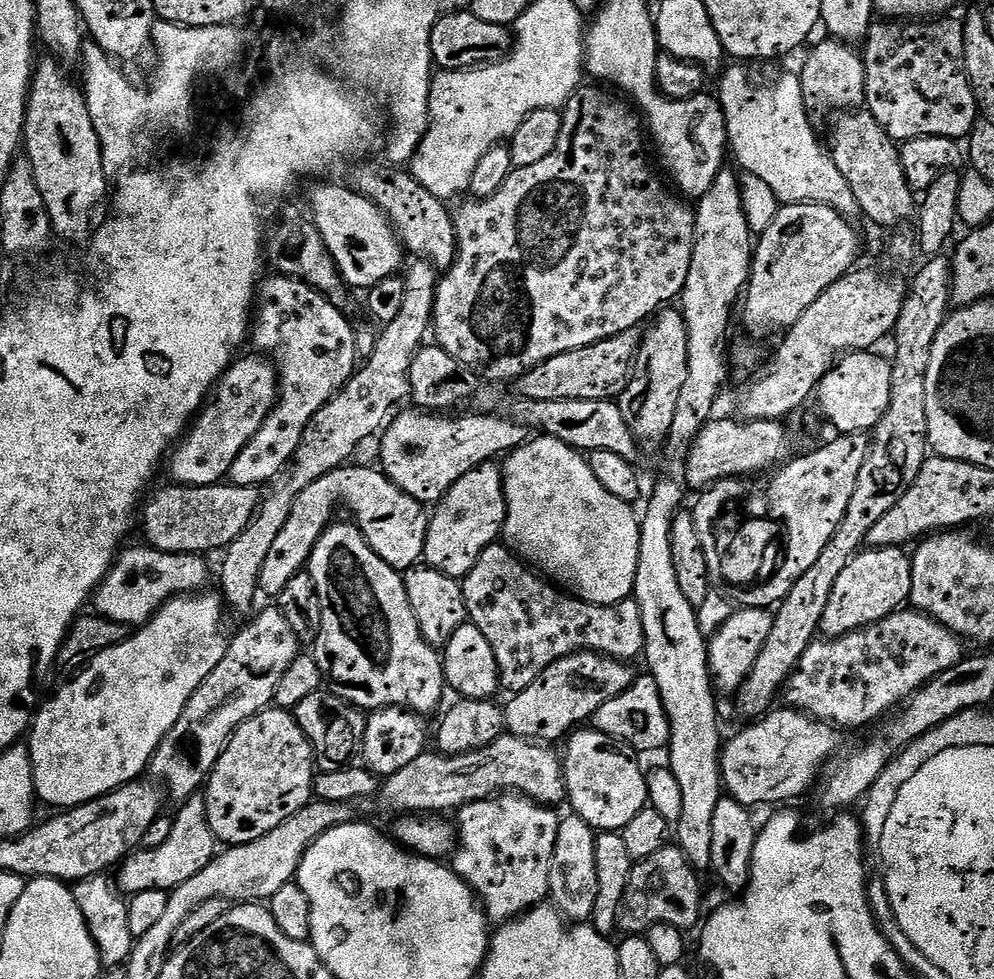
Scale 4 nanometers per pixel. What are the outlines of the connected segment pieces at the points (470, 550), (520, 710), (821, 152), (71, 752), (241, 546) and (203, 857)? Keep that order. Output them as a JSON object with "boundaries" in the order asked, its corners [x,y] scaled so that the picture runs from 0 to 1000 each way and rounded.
{"boundaries":[[[[499,472],[483,474],[461,488],[446,511],[438,516],[431,533],[426,575],[445,586],[456,588],[458,592],[466,593],[473,582],[477,582],[483,567],[504,551],[510,524],[504,475]]],[[[578,666],[569,672],[561,672],[529,705],[518,708],[512,719],[506,720],[507,742],[514,751],[542,758],[548,762],[558,761],[558,756],[566,757],[584,740],[595,736],[603,723],[610,721],[614,713],[622,713],[638,694],[637,679],[617,670],[608,670],[604,666]]],[[[746,67],[732,70],[725,84],[722,101],[728,112],[731,129],[732,148],[735,158],[755,178],[745,183],[747,215],[752,229],[760,240],[766,240],[781,223],[785,208],[827,208],[834,209],[839,216],[853,225],[862,226],[868,217],[863,204],[848,181],[836,156],[829,151],[823,141],[824,136],[817,128],[816,117],[810,108],[806,82],[802,75],[787,77],[779,86],[761,86]]],[[[199,607],[170,614],[148,637],[140,644],[134,645],[129,653],[111,664],[103,664],[92,671],[88,675],[89,683],[77,695],[70,696],[53,715],[45,714],[43,716],[42,722],[34,732],[30,745],[30,755],[27,757],[34,782],[36,812],[41,818],[44,816],[46,820],[53,821],[56,827],[71,827],[80,821],[90,821],[93,817],[100,817],[101,814],[119,807],[124,801],[131,801],[134,797],[142,796],[150,788],[153,772],[159,766],[163,754],[167,754],[167,750],[171,750],[171,746],[187,725],[187,717],[191,717],[195,705],[199,705],[199,701],[203,701],[203,697],[207,697],[207,693],[211,693],[215,680],[219,680],[219,676],[223,676],[229,663],[231,654],[228,649],[225,651],[225,637],[221,634],[221,628],[227,625],[226,618],[220,608],[209,608]]],[[[422,264],[415,265],[409,271],[409,278],[410,282],[405,283],[408,305],[404,308],[404,318],[400,325],[396,325],[396,329],[385,332],[378,355],[367,371],[370,373],[367,376],[365,373],[358,383],[350,387],[350,393],[339,400],[338,406],[328,416],[320,419],[312,435],[308,435],[304,451],[294,468],[292,481],[289,483],[290,494],[284,495],[271,511],[269,508],[261,516],[249,540],[224,565],[225,577],[221,580],[220,604],[223,606],[224,616],[241,629],[255,628],[254,620],[258,617],[258,608],[264,605],[264,589],[270,579],[268,570],[271,569],[280,545],[284,545],[288,529],[292,529],[294,512],[320,488],[332,484],[338,478],[347,477],[353,471],[350,469],[373,445],[381,446],[386,438],[391,437],[411,412],[414,403],[410,385],[412,374],[420,360],[428,354],[430,347],[427,346],[430,343],[432,346],[437,335],[441,279],[432,266]]],[[[198,811],[192,817],[184,818],[180,825],[181,830],[175,834],[174,851],[163,864],[138,868],[120,884],[119,906],[126,916],[132,917],[147,909],[172,912],[174,907],[183,905],[183,901],[191,901],[199,889],[207,889],[207,885],[219,872],[219,859],[211,848],[205,813]]]]}

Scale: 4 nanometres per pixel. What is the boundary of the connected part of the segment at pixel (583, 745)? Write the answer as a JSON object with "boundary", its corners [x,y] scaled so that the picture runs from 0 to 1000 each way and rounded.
{"boundary":[[[599,746],[588,747],[576,747],[566,761],[570,820],[575,820],[574,828],[599,846],[601,851],[627,851],[634,839],[653,824],[652,794],[643,784],[641,773],[624,757]]]}

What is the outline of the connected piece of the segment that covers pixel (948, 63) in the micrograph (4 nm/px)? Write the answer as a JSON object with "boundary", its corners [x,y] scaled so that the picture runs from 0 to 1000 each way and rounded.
{"boundary":[[[938,18],[933,22],[881,22],[873,31],[872,38],[867,45],[869,70],[871,72],[871,96],[869,97],[871,113],[881,122],[896,143],[910,145],[922,141],[954,141],[966,145],[975,139],[982,127],[984,111],[982,109],[982,101],[978,95],[978,89],[974,83],[972,63],[970,62],[970,26],[965,19],[954,19],[958,18]]]}

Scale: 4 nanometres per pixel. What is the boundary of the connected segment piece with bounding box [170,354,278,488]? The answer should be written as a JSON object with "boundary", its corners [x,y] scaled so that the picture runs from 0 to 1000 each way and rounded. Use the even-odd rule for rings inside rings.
{"boundary":[[[257,363],[234,371],[222,385],[211,412],[196,426],[191,440],[172,463],[173,486],[178,495],[202,498],[222,493],[232,483],[235,468],[243,464],[245,457],[264,439],[270,425],[278,418],[279,373],[265,363]]]}

